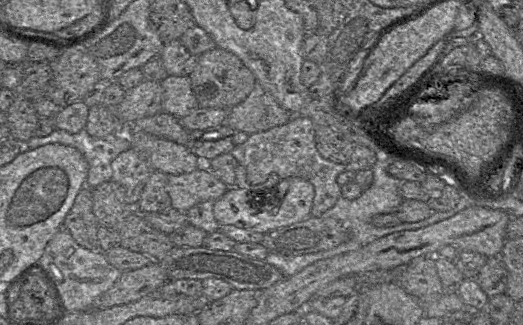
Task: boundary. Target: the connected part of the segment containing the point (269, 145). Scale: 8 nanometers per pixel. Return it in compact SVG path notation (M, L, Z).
M292 116L285 124L250 134L244 143L237 145L230 153L245 167L248 182L253 185L265 182L272 174L277 174L280 179L300 177L312 183L314 199L311 216L314 217L321 217L335 205L341 196L337 177L349 170L349 164L334 163L321 156L315 143L315 125L304 116Z

